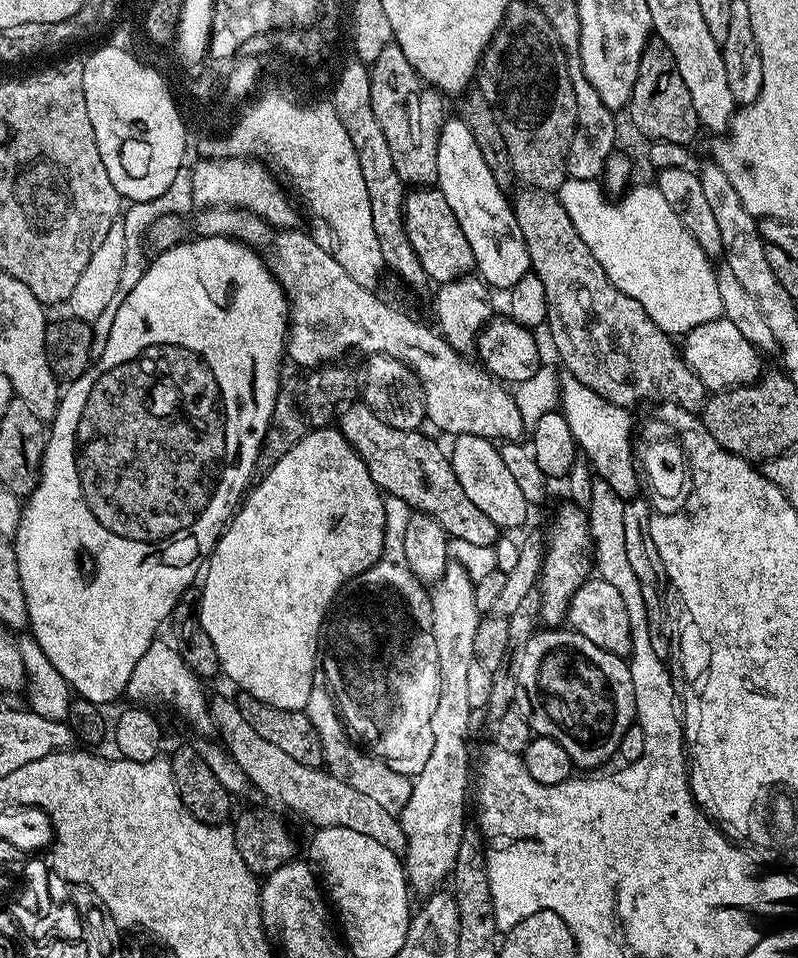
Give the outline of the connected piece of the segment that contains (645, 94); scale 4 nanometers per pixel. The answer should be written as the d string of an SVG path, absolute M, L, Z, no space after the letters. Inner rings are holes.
M655 34L649 36L642 50L642 62L638 62L638 78L634 78L634 90L628 99L626 115L648 142L661 140L688 146L696 136L698 121L694 102L690 102L690 90L686 90L686 82L682 82L682 74L678 74L670 46Z

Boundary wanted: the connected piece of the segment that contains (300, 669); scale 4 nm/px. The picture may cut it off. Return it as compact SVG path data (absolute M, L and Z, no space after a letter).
M336 426L312 428L306 431L304 437L290 449L289 453L269 472L263 473L259 479L261 479L260 485L256 489L253 487L247 493L246 499L239 505L238 511L233 515L228 527L224 529L220 541L216 543L216 548L208 558L206 571L202 576L204 593L200 596L200 604L198 603L198 615L204 632L210 634L210 642L214 642L214 650L218 650L221 673L225 677L228 675L237 684L240 692L248 692L262 702L270 702L270 706L299 712L306 708L312 680L318 674L318 649L322 644L322 629L325 627L326 617L334 601L341 595L348 581L358 574L375 569L374 566L377 567L381 563L386 526L384 496L382 489L374 482L374 478L370 478L370 470L366 470L366 462L362 462L360 455L353 450L350 442L346 442L346 438Z

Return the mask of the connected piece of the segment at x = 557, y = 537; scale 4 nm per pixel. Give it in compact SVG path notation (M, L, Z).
M571 502L556 512L552 520L552 533L546 540L544 564L540 569L538 589L541 596L540 620L548 626L560 626L565 623L568 615L568 603L572 596L589 579L594 568L594 549L592 547L592 531L588 525L588 513Z

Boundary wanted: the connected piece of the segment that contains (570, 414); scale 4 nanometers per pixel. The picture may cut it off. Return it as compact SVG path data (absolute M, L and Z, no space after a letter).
M567 374L559 377L559 403L566 422L570 422L570 434L574 434L576 447L587 454L593 473L604 480L614 494L625 498L635 497L636 487L642 484L642 480L639 475L636 477L637 457L632 457L631 411L594 394L594 390L582 386L578 378Z

